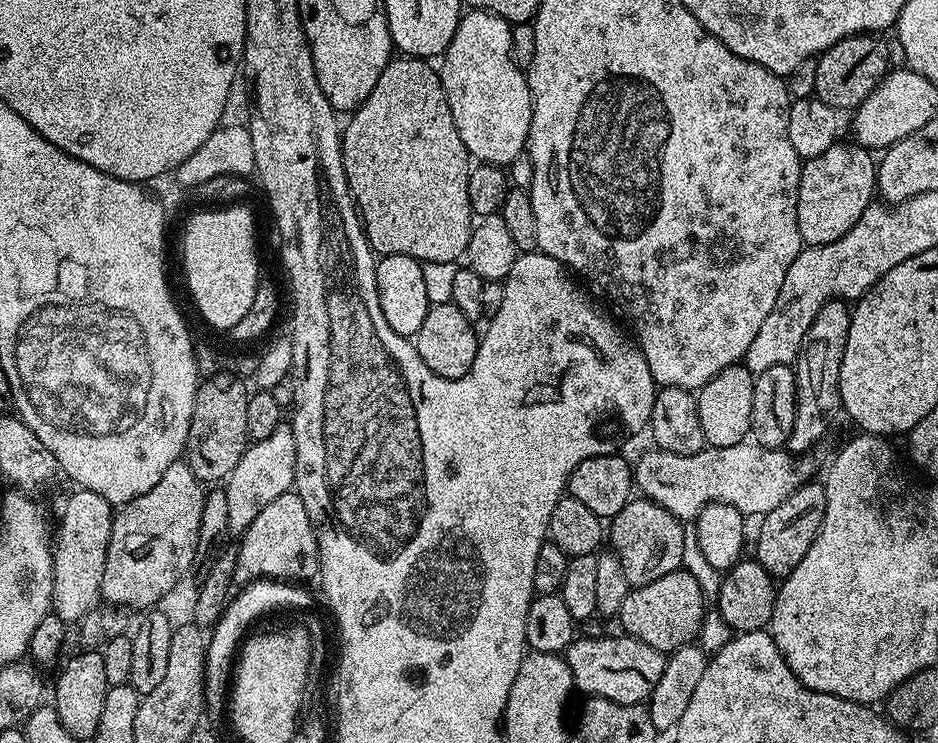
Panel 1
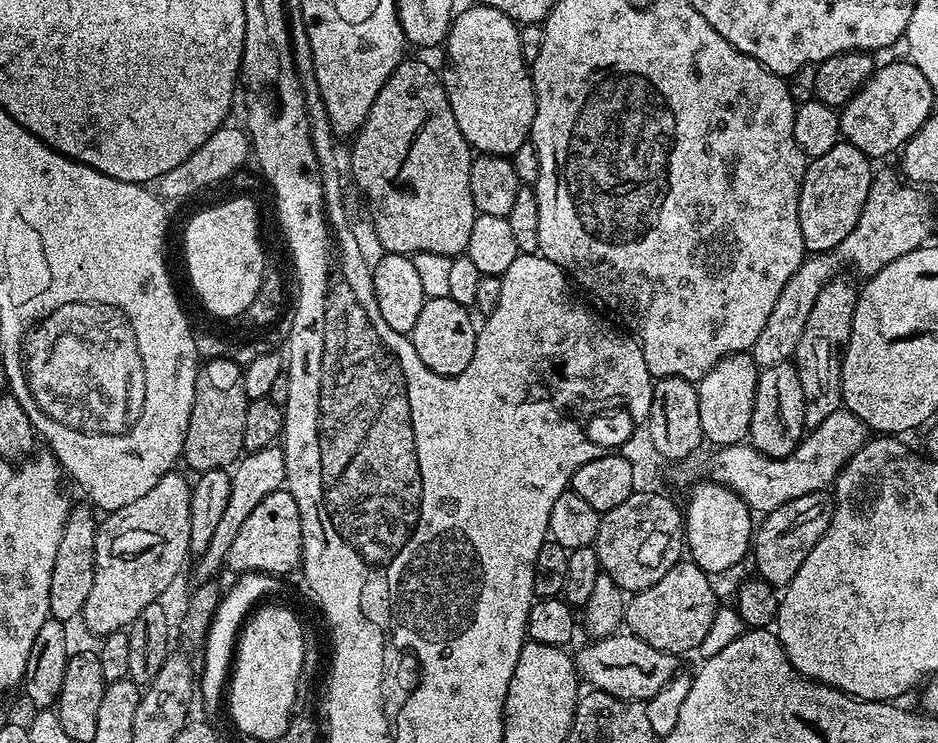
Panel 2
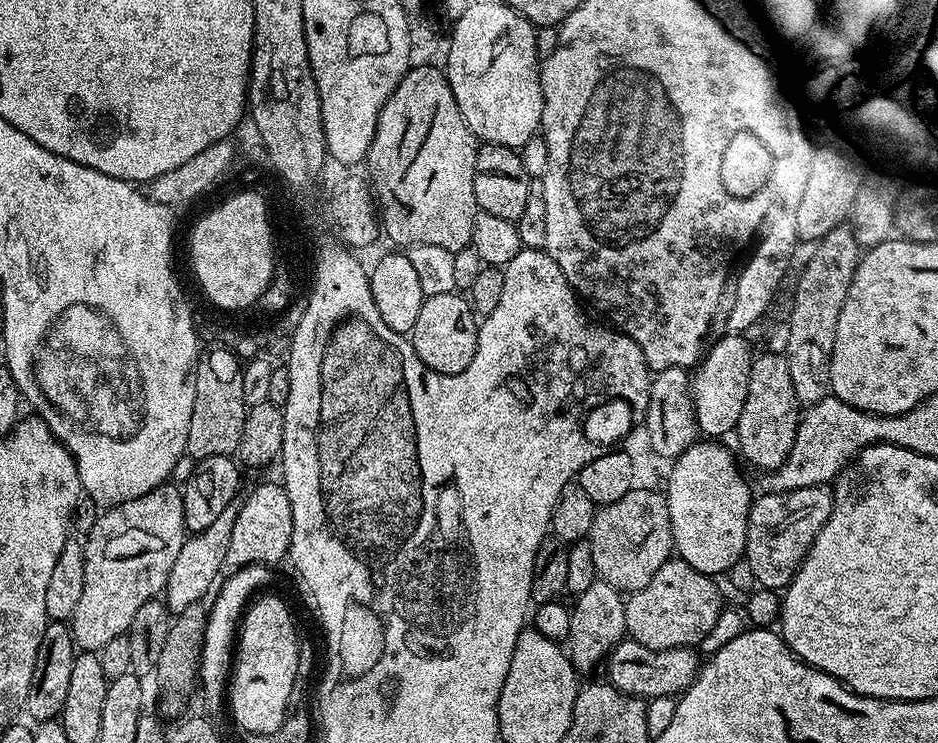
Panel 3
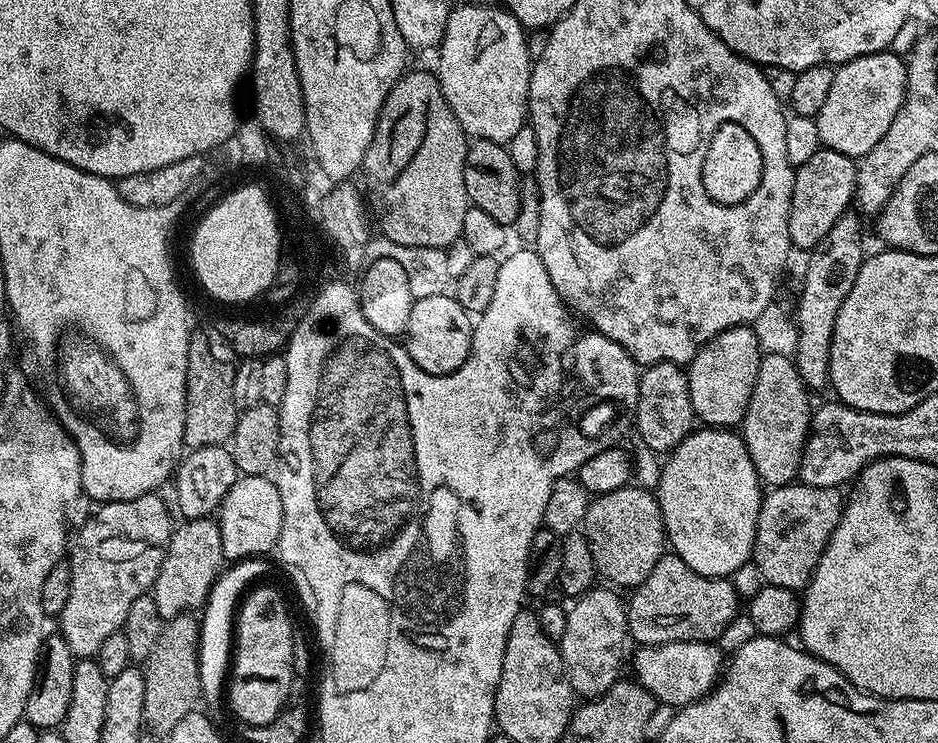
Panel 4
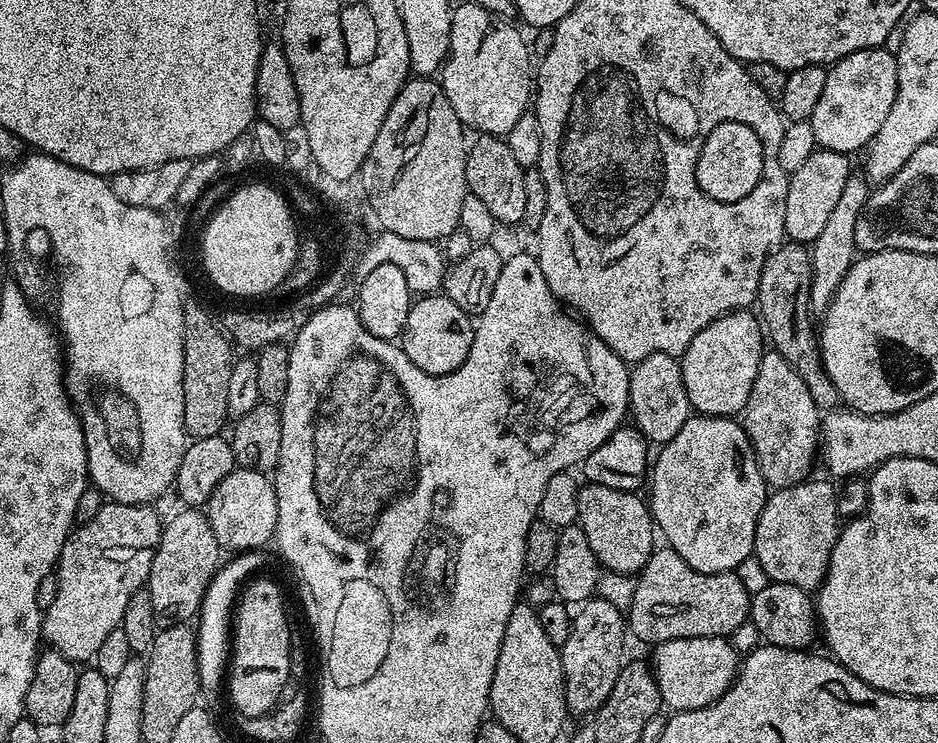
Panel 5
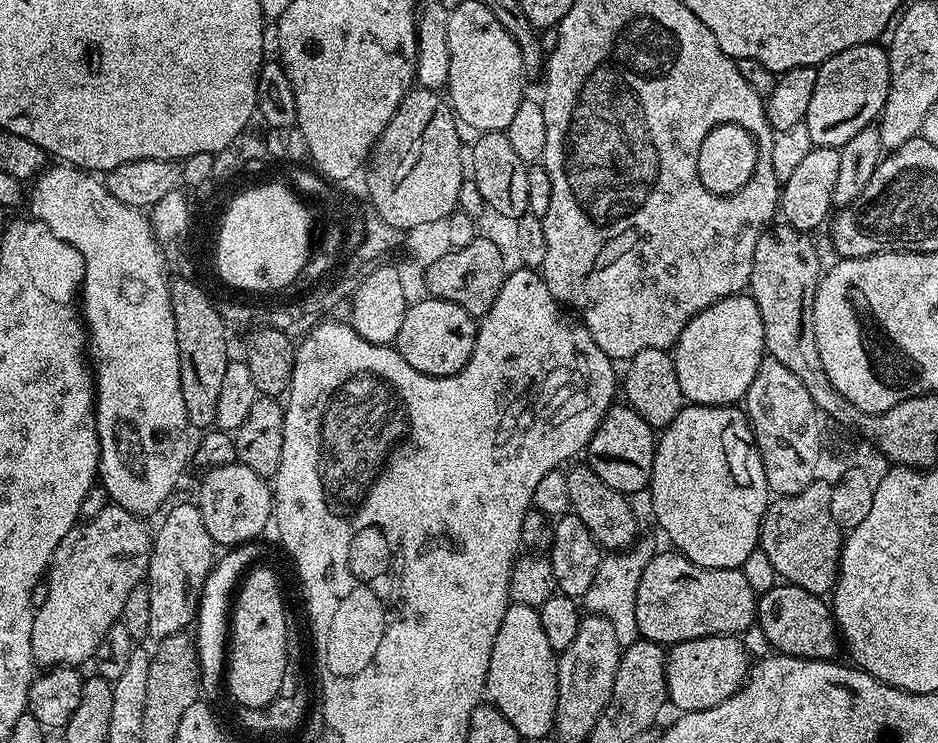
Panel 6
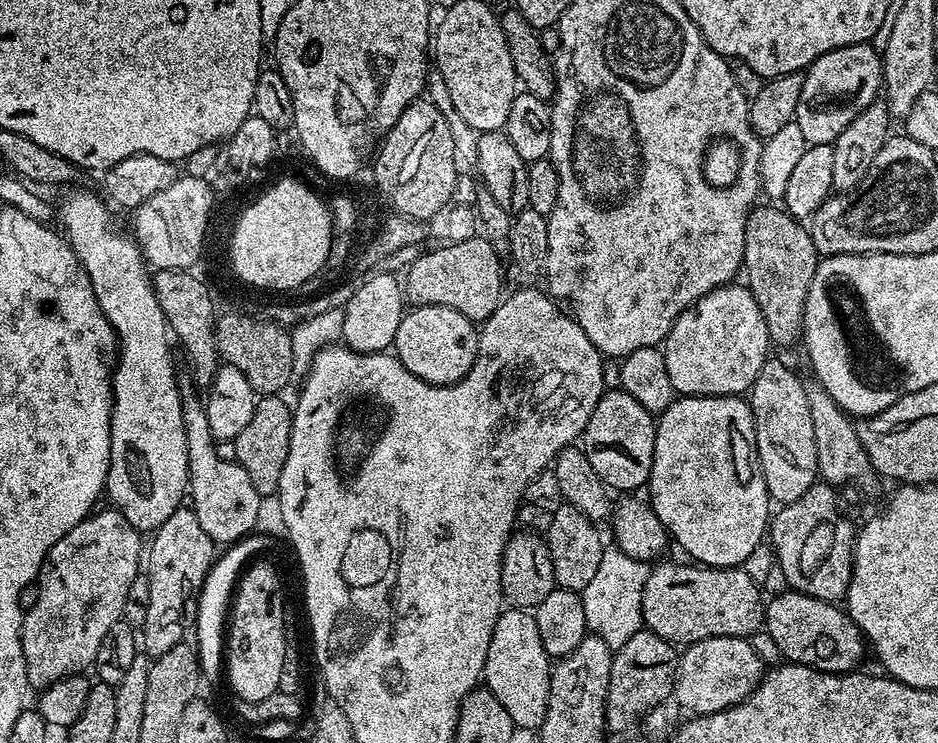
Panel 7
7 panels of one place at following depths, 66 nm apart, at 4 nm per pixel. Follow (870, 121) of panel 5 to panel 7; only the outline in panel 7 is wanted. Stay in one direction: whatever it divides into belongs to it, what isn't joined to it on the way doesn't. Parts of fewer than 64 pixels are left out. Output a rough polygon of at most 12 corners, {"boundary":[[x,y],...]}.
{"boundary":[[871,43],[822,54],[803,73],[795,124],[832,144],[882,92]]}

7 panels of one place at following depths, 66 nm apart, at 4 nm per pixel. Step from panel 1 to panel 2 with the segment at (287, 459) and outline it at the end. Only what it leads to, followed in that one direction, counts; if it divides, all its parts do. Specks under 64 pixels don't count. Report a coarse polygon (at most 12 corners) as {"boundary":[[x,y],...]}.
{"boundary":[[283,447],[245,455],[231,477],[226,514],[199,553],[213,579],[230,545],[268,492],[284,484]]}

